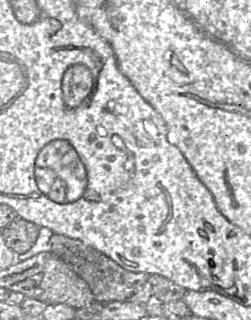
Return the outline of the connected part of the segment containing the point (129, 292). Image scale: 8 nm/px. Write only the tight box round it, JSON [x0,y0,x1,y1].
[51,233,153,304]

